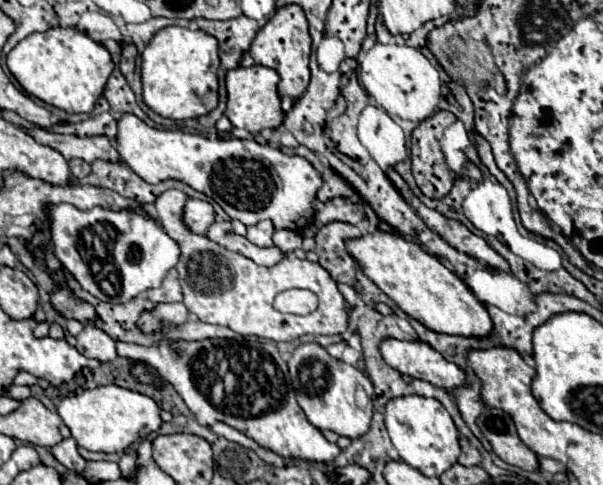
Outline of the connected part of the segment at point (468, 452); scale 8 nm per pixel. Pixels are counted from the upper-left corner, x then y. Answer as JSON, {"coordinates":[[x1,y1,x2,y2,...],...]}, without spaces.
{"coordinates":[[460,437,460,447,462,447,462,455,458,457,458,463,460,463,460,465,472,467,472,465,480,465,480,463,482,463,480,451,478,451,466,437]]}

